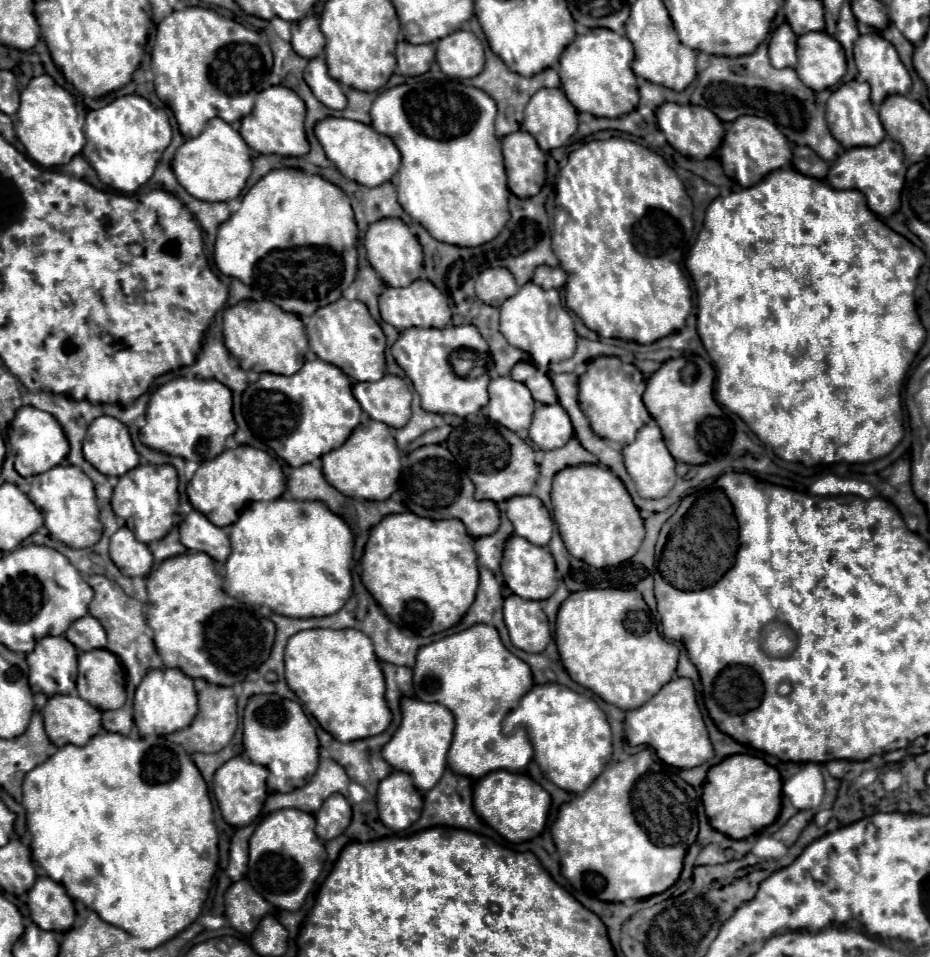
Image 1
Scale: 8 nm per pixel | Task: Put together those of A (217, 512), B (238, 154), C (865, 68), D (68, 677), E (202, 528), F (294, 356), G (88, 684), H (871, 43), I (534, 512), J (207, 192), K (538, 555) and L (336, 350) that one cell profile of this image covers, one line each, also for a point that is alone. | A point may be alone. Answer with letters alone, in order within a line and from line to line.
A
B J
C H
D
E
F
G
I
K
L

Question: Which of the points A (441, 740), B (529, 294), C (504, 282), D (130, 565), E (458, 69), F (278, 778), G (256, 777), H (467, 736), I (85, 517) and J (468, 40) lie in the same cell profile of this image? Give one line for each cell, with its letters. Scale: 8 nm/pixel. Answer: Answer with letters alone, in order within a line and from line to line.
A
B
C
D
E J
F
G
H
I

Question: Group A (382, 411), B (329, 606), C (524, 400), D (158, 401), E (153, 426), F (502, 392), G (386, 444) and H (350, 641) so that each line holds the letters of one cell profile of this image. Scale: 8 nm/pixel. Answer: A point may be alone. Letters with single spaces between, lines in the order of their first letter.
A
B
C F
D E
G
H

